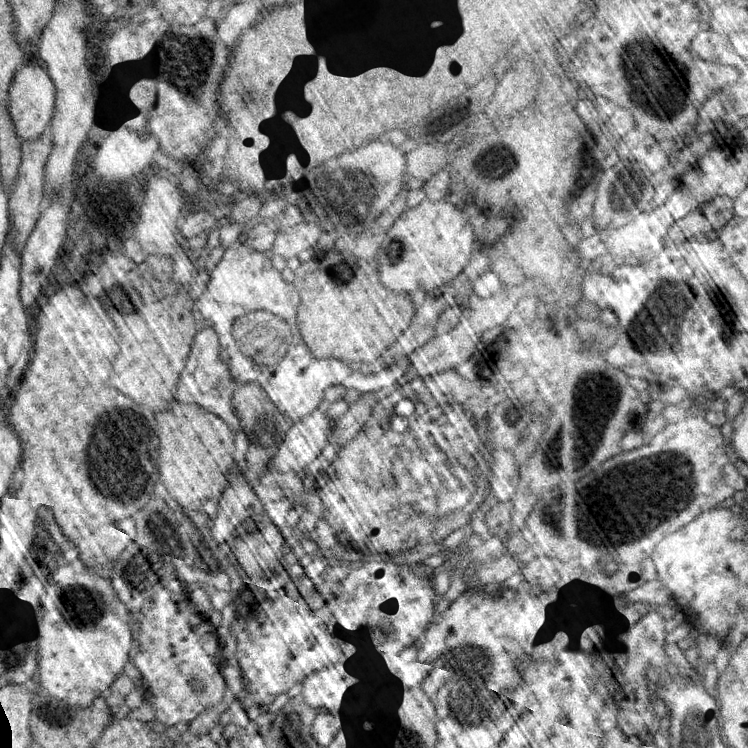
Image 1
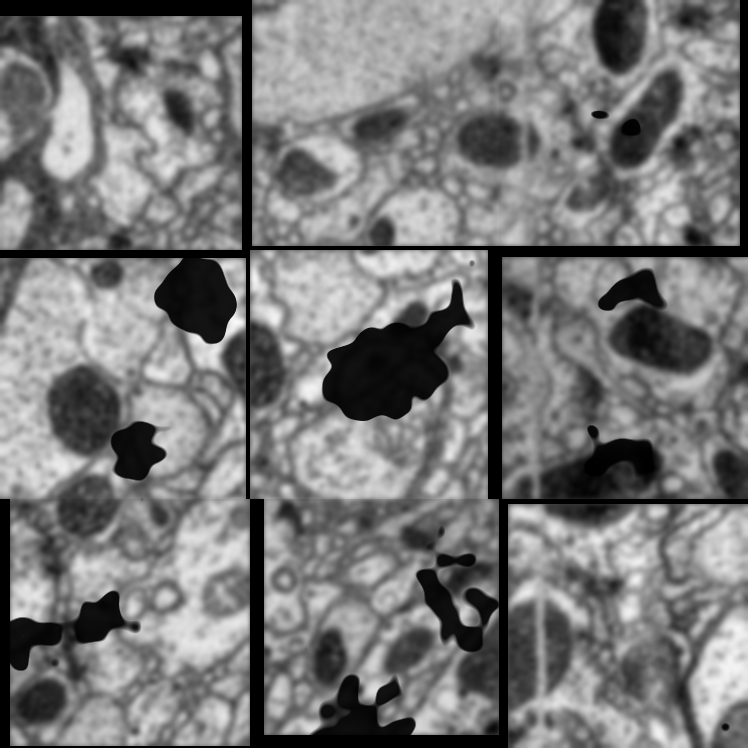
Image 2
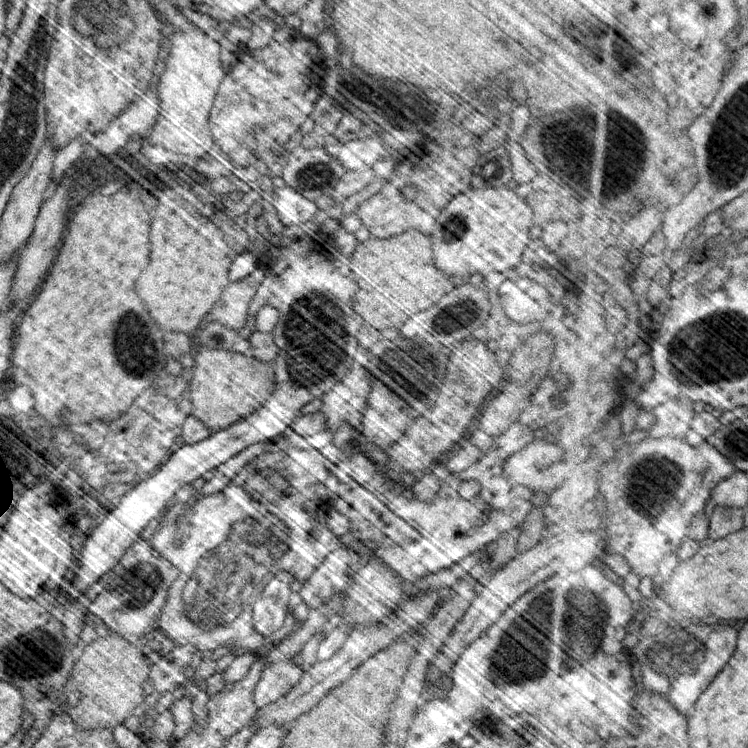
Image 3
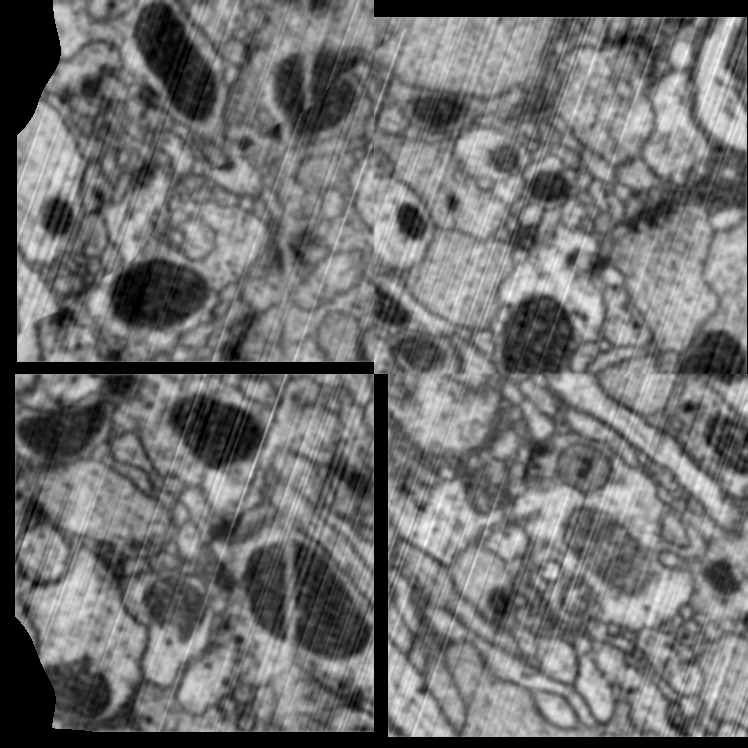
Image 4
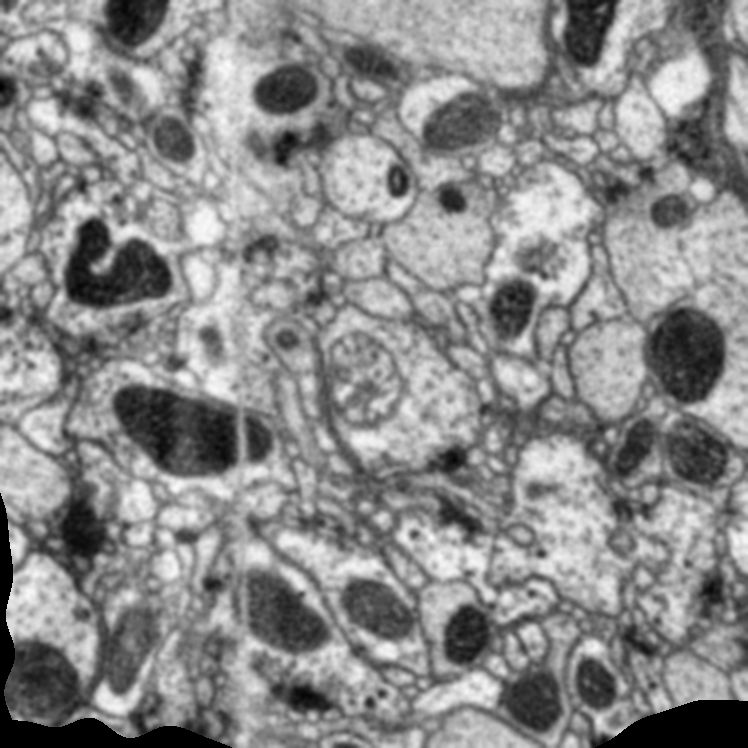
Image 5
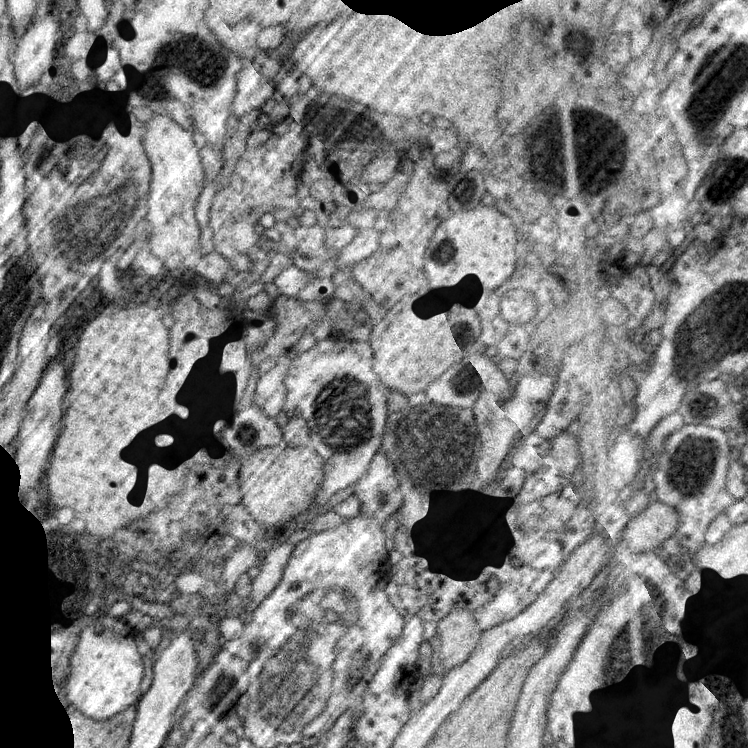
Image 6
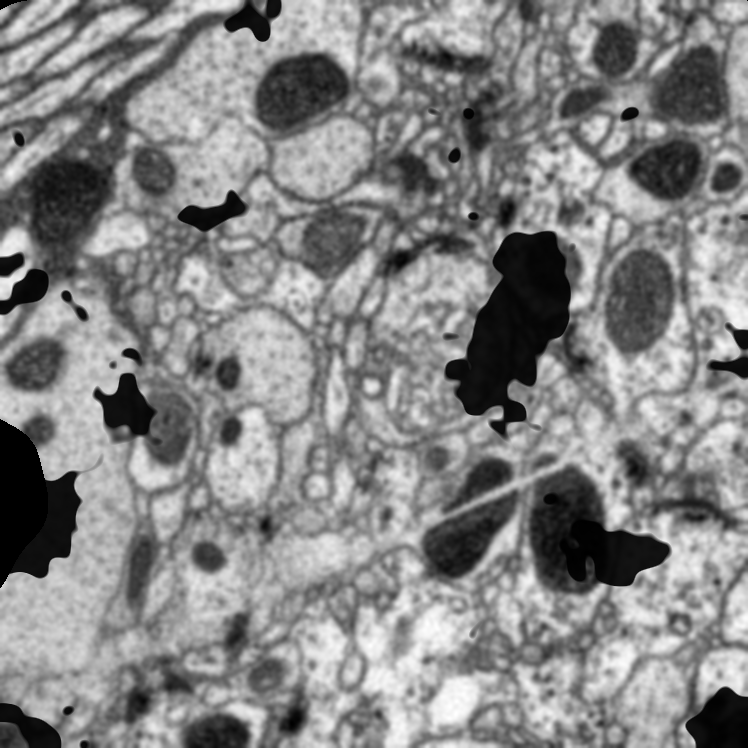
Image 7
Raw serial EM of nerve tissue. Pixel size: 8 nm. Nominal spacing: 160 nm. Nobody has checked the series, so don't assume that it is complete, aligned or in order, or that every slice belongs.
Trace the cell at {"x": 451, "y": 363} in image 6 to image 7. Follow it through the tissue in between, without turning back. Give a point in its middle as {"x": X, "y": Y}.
{"x": 260, "y": 355}

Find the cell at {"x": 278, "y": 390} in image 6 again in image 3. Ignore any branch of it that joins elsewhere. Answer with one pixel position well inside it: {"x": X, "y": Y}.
{"x": 231, "y": 310}

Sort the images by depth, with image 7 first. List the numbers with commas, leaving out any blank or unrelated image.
7, 1, 5, 2, 4, 3, 6

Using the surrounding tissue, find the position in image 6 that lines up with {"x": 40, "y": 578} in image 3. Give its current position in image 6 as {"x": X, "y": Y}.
{"x": 120, "y": 700}

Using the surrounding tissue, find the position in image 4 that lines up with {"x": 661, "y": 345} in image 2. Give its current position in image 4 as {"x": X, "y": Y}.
{"x": 161, "y": 295}

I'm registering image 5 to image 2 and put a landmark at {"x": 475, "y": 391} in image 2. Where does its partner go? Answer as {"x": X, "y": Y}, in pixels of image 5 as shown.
{"x": 286, "y": 340}

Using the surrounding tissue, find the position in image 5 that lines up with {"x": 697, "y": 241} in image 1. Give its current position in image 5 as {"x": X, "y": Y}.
{"x": 99, "y": 179}

